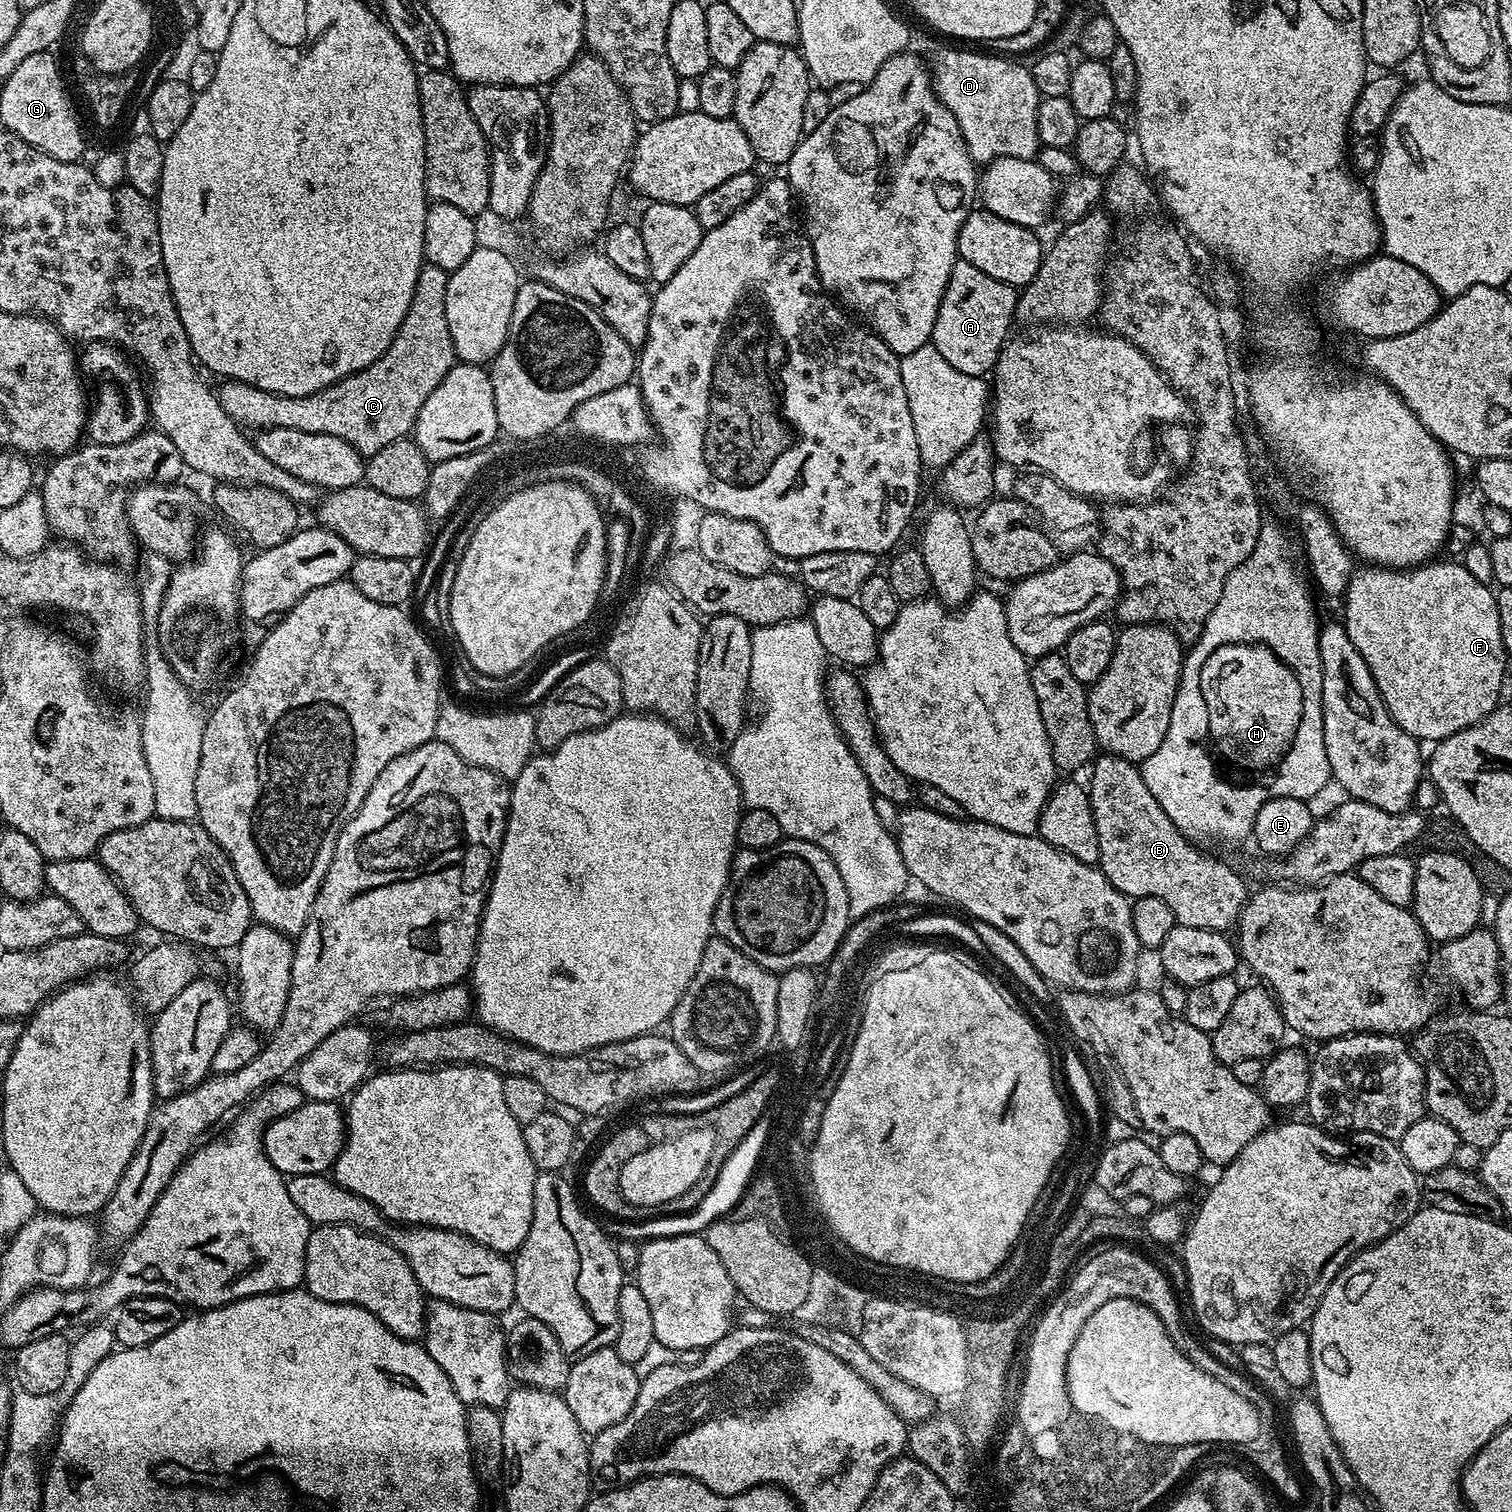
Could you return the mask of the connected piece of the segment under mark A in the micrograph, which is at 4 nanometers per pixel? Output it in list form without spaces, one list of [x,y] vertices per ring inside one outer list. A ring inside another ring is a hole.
[[[957,259],[938,306],[930,341],[932,347],[946,358],[946,362],[950,362],[950,366],[954,366],[954,370],[987,377],[995,369],[1000,351],[1013,331],[1017,295],[1013,285],[998,282],[998,278],[990,278],[990,274],[982,274],[978,266]]]

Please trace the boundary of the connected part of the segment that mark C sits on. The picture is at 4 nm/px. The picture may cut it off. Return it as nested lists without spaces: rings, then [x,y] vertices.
[[[425,263],[418,274],[414,298],[410,302],[410,310],[406,310],[406,318],[402,318],[399,332],[392,339],[392,345],[369,368],[323,388],[318,394],[302,398],[270,394],[266,390],[258,390],[258,386],[230,380],[221,383],[221,388],[218,388],[222,410],[226,410],[228,417],[245,429],[293,428],[342,438],[342,442],[350,442],[350,446],[354,446],[354,450],[358,450],[365,458],[378,454],[378,450],[382,450],[382,446],[390,446],[390,442],[405,439],[415,429],[422,402],[426,402],[426,398],[434,394],[438,382],[442,382],[453,364],[457,363],[454,342],[450,338],[450,326],[446,326],[446,282],[449,275],[446,270]]]

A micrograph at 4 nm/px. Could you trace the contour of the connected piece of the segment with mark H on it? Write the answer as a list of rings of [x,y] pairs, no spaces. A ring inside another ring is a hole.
[[[1227,644],[1212,654],[1202,669],[1201,687],[1211,713],[1211,736],[1217,751],[1245,765],[1269,764],[1284,751],[1292,737],[1302,703],[1299,675],[1292,671],[1264,644]]]

